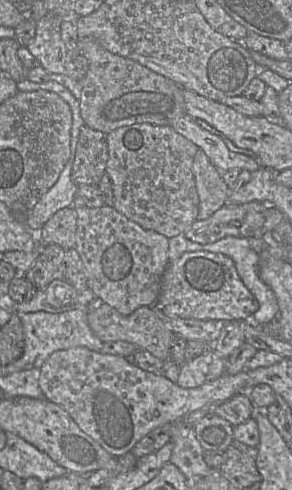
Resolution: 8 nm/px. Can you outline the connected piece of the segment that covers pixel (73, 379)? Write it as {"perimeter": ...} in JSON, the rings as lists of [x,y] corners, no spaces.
{"perimeter":[[[86,347],[58,350],[41,367],[39,387],[44,399],[65,409],[79,428],[99,443],[109,454],[121,457],[144,436],[162,425],[183,421],[191,412],[203,407],[215,407],[233,396],[247,392],[247,370],[235,375],[224,374],[195,388],[182,388],[162,373],[151,373],[139,368],[131,357],[103,354]]]}

